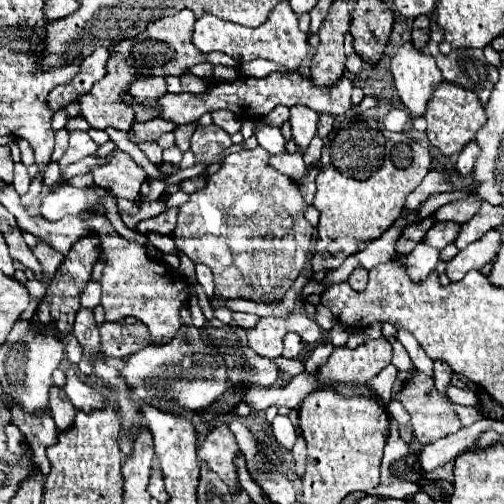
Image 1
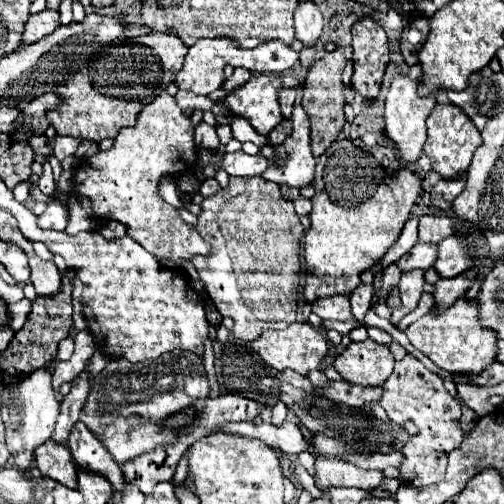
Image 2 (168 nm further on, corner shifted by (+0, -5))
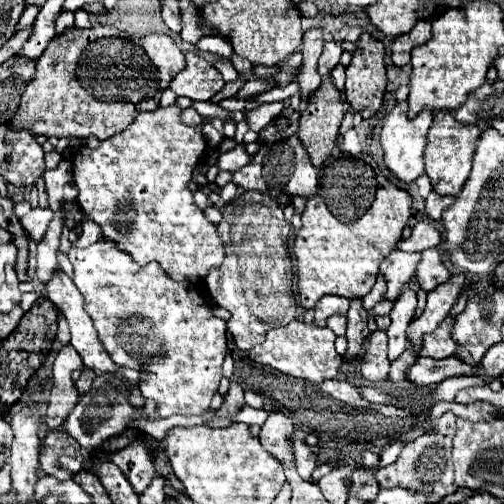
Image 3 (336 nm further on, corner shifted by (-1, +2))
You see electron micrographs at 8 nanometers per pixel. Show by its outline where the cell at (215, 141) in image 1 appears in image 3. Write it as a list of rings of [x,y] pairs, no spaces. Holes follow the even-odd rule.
[[[188,107],[188,109],[184,109],[182,121],[184,121],[186,125],[190,125],[190,127],[198,127],[198,125],[202,125],[202,115],[200,115],[194,107]]]

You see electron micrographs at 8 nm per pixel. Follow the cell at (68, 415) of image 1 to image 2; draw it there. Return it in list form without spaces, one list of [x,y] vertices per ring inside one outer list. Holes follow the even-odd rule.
[[[77,422],[73,426],[67,448],[71,450],[79,468],[85,468],[87,472],[103,472],[101,476],[105,476],[109,484],[113,484],[113,492],[121,492],[121,480],[125,480],[121,468],[83,422]]]

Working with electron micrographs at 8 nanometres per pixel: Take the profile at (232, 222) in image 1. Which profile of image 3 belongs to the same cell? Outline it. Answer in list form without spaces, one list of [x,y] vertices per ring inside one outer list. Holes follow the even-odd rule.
[[[244,191],[236,201],[218,207],[222,221],[216,225],[218,237],[224,243],[226,257],[220,269],[210,269],[204,277],[214,301],[230,311],[228,331],[234,343],[242,351],[250,351],[254,345],[262,343],[266,331],[272,327],[282,327],[296,319],[296,295],[294,295],[294,273],[290,257],[290,233],[292,223],[286,221],[282,207],[270,193]]]

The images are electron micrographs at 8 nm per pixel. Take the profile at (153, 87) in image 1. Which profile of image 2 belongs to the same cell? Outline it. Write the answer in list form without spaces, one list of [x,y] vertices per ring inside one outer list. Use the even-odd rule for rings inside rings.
[[[163,92],[141,110],[137,124],[133,128],[123,128],[121,134],[115,136],[115,142],[107,152],[97,152],[95,156],[79,162],[79,166],[73,170],[73,190],[79,196],[85,196],[91,200],[91,210],[95,218],[115,220],[125,224],[127,236],[137,240],[163,266],[181,268],[181,262],[191,260],[197,254],[209,256],[211,248],[199,236],[199,232],[187,222],[183,222],[179,212],[159,196],[159,182],[167,176],[181,174],[183,170],[195,166],[195,162],[197,162],[197,146],[194,142],[194,126],[191,124],[191,118],[177,106],[173,96]]]

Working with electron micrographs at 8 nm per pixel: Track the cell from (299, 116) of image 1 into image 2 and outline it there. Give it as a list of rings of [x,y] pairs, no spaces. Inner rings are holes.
[[[301,106],[293,108],[291,114],[293,132],[291,136],[275,148],[273,168],[267,168],[261,178],[287,184],[293,188],[303,188],[313,182],[315,176],[315,156],[311,154],[311,140],[309,140],[309,118],[305,116]]]

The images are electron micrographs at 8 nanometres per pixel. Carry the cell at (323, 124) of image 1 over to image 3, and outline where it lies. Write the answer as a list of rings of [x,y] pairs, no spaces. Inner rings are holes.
[[[328,77],[322,81],[318,91],[310,95],[298,127],[298,137],[306,145],[306,151],[316,167],[320,167],[332,155],[342,117],[342,95],[332,83],[332,77]]]

